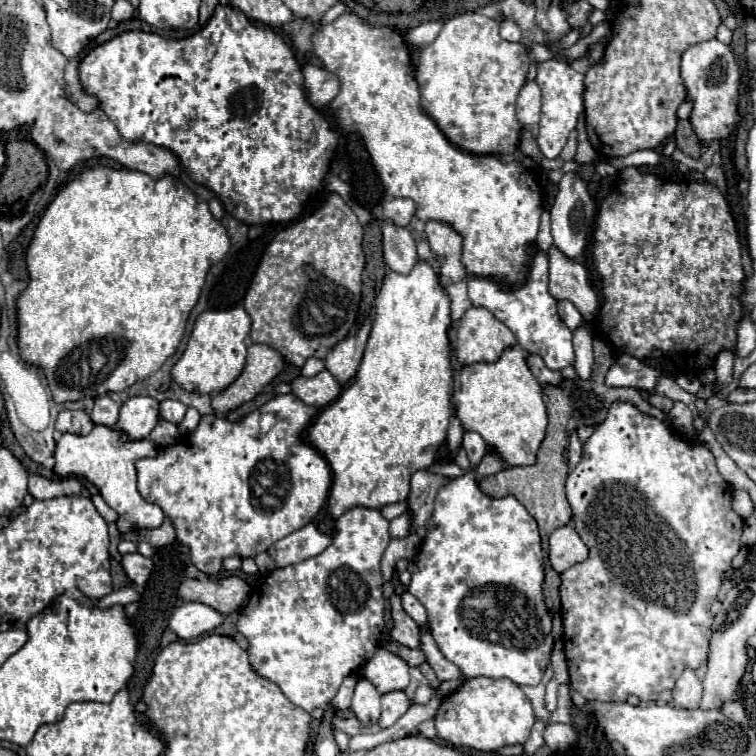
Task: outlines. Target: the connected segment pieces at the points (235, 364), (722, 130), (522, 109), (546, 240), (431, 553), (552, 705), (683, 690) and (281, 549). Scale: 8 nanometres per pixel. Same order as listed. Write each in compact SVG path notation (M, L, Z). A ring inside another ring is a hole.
M244 308L234 310L214 310L202 312L194 324L188 346L182 358L172 368L174 382L186 390L196 394L214 396L226 390L242 372L246 362L246 336L250 332L250 318Z
M706 40L686 48L680 66L682 82L686 86L686 100L692 102L690 124L700 144L710 146L716 140L726 140L740 124L738 114L738 88L740 88L740 66L728 44L720 40Z
M528 80L520 94L518 94L518 100L516 100L516 114L518 114L518 120L524 128L528 128L534 136L536 136L536 130L538 130L538 120L540 120L540 88L534 80Z
M544 212L542 214L542 220L540 220L540 232L538 232L538 238L536 238L536 244L538 248L548 254L550 246L552 246L552 234L550 234L550 214Z
M466 472L460 478L452 478L450 484L446 488L442 488L434 500L434 514L430 518L428 524L428 534L422 542L420 554L418 554L418 570L412 574L412 582L408 586L408 592L412 596L416 596L424 608L428 610L428 618L430 618L430 632L440 648L440 652L454 662L468 678L476 678L476 676L486 676L486 678L508 678L516 684L540 684L546 666L550 664L550 652L552 652L552 616L544 606L544 594L542 594L542 582L544 582L544 566L542 566L542 548L540 548L540 534L538 534L538 526L536 520L526 512L526 508L514 498L514 496L506 496L500 500L488 498L476 484L474 480L474 472Z
M554 678L552 682L548 682L546 686L546 710L548 712L554 712L556 710L556 688L562 680L560 678Z
M686 668L676 680L674 702L680 704L682 708L698 708L700 698L702 698L702 680L698 680L696 670Z
M308 524L290 536L278 540L278 544L272 546L270 554L276 560L278 568L284 568L288 564L296 564L302 560L308 560L312 556L318 556L332 544L332 538L326 534L320 534L314 524Z

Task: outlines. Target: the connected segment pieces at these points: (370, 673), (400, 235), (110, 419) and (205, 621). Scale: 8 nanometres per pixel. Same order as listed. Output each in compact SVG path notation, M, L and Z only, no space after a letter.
M380 648L374 658L362 668L362 676L370 680L380 694L402 692L410 684L408 664L386 648Z
M382 222L383 256L390 270L398 274L410 274L410 270L418 262L416 240L412 232L402 226L394 226L392 222Z
M98 396L94 400L94 408L90 412L90 418L94 424L102 424L102 426L114 426L118 422L118 412L120 406L116 402L110 400L110 396Z
M182 604L170 616L170 630L178 634L180 640L194 640L204 634L214 632L222 624L224 616L206 608L206 604Z

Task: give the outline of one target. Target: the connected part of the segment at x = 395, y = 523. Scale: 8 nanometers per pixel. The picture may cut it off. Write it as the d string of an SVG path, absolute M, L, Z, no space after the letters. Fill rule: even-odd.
M402 514L390 522L390 536L404 538L408 534L408 528L410 528L410 518L406 514Z

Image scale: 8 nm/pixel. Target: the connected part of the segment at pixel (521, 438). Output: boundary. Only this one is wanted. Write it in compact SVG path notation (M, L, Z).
M510 346L492 362L462 366L458 372L458 388L454 378L454 404L464 430L476 430L486 444L504 458L508 466L528 466L536 462L536 452L546 436L546 404L544 388L528 366L528 352L520 346Z

